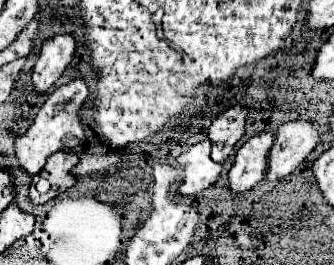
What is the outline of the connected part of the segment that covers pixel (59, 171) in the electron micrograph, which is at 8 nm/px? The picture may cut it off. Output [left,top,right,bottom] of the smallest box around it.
[28,152,78,204]

